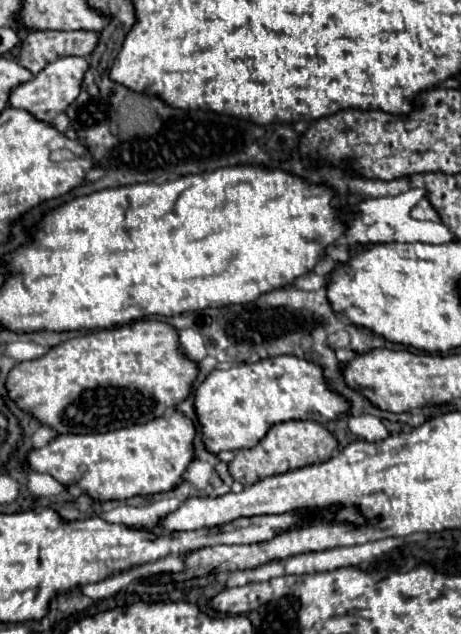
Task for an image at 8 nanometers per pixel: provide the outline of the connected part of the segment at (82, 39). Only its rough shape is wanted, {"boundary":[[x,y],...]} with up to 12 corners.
{"boundary":[[37,30],[19,62],[39,74],[63,56],[91,56],[99,32]]}

